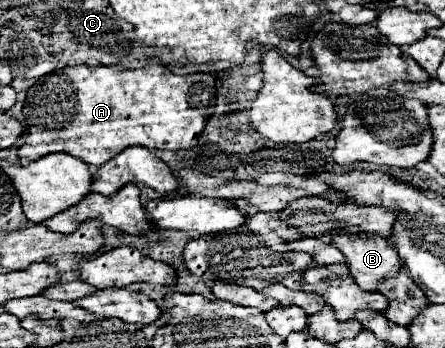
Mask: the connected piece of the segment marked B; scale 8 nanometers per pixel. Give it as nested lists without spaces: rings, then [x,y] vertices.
[[[335,234],[333,236],[333,244],[345,254],[347,258],[347,266],[351,270],[351,276],[355,278],[355,282],[363,288],[363,290],[377,290],[379,282],[385,278],[391,278],[391,274],[397,274],[397,270],[403,268],[403,262],[395,250],[395,246],[391,246],[385,238],[375,236],[369,238],[365,234]]]

